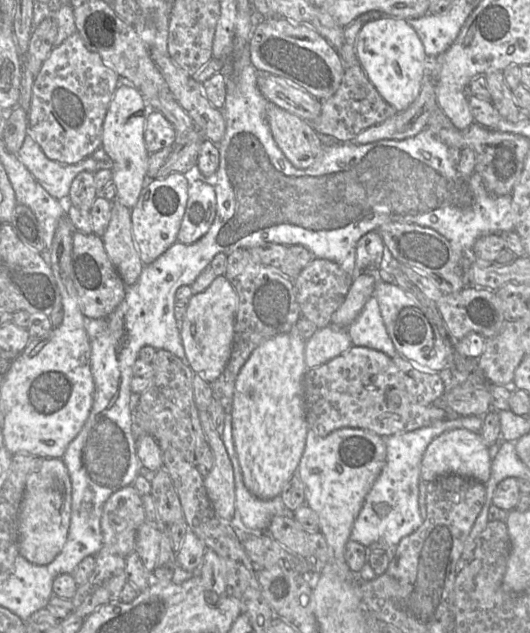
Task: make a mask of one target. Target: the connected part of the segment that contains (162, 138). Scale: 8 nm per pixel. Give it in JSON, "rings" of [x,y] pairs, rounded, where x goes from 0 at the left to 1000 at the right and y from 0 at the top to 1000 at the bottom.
{"rings":[[[283,171],[272,204],[272,223],[281,243],[326,232],[330,220],[332,209],[325,196],[302,175]]]}

